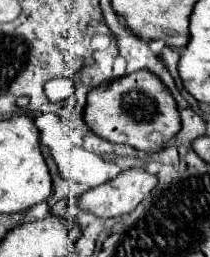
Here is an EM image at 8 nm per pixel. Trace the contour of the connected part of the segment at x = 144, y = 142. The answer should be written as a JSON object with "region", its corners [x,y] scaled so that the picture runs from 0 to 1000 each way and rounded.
{"region":[[[700,268],[614,284],[424,354],[405,409],[405,479],[471,533],[538,556],[605,556],[690,595],[776,580],[795,549],[862,502],[862,455],[824,370],[795,354],[776,315]]]}

